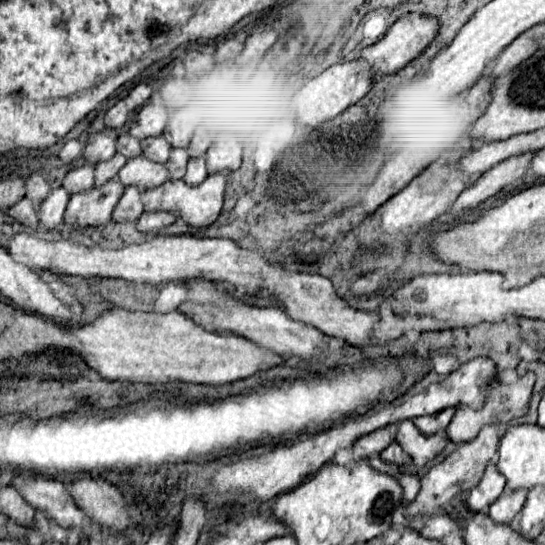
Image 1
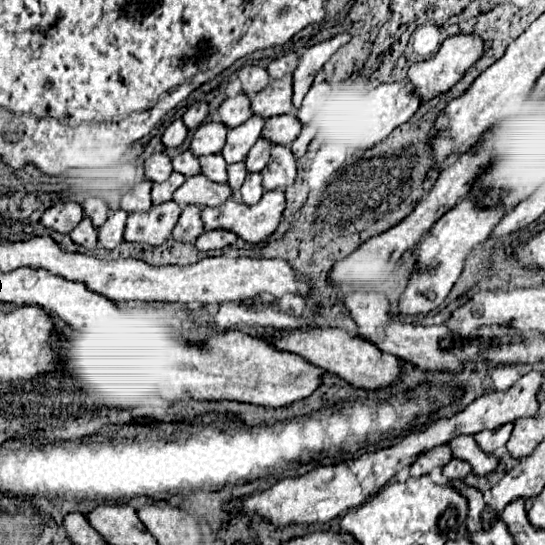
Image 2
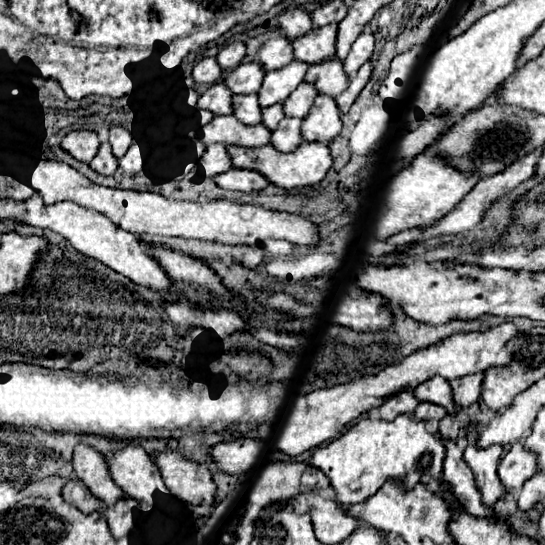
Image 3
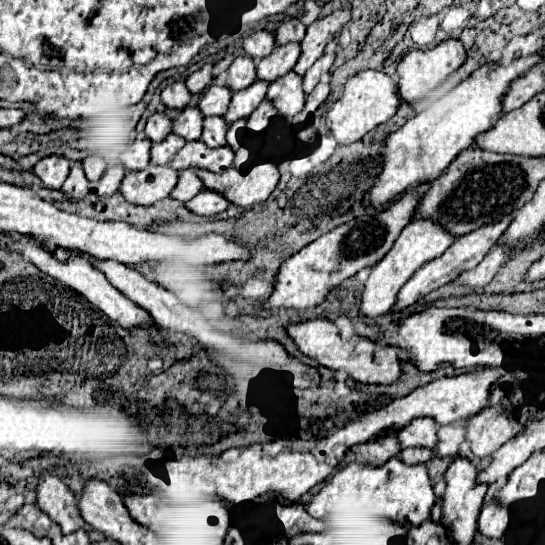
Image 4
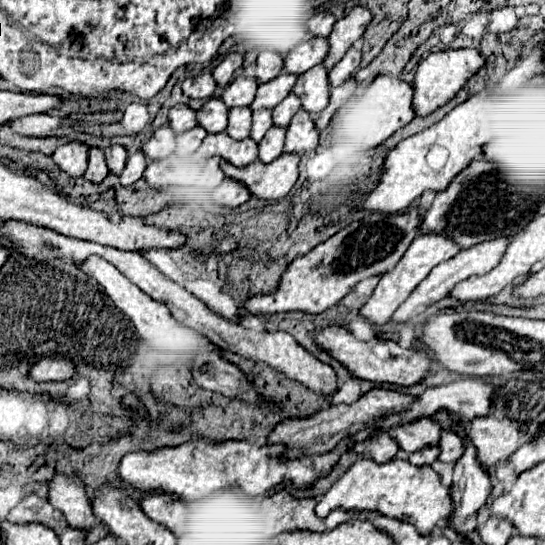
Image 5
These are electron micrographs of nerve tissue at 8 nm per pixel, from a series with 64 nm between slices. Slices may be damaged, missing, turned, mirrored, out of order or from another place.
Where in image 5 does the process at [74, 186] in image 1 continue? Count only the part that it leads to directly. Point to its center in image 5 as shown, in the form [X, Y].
[163, 144]

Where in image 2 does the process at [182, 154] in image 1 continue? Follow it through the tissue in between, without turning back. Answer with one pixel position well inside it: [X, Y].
[237, 172]

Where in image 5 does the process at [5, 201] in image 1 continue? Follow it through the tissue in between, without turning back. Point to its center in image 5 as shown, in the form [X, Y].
[72, 158]

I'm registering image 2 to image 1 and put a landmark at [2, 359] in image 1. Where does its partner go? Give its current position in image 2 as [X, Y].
[61, 386]

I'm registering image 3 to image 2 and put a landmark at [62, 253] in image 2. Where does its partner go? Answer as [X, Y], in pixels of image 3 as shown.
[77, 185]

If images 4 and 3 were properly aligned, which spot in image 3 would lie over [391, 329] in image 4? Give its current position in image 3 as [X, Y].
[390, 276]

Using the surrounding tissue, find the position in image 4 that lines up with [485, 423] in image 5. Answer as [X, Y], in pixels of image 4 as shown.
[477, 415]

